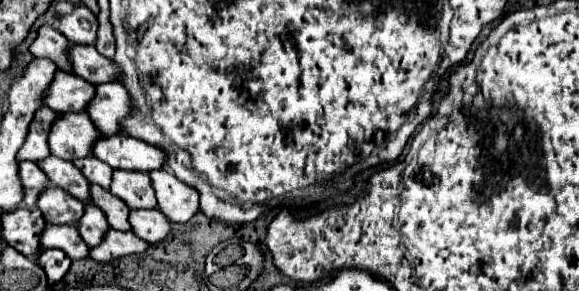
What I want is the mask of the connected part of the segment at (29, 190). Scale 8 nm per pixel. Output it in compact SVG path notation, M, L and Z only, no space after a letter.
M22 161L20 163L20 181L24 183L24 207L34 209L36 207L36 199L40 197L40 191L44 191L44 187L48 185L48 177L44 175L44 171L40 171L40 167L32 161Z

